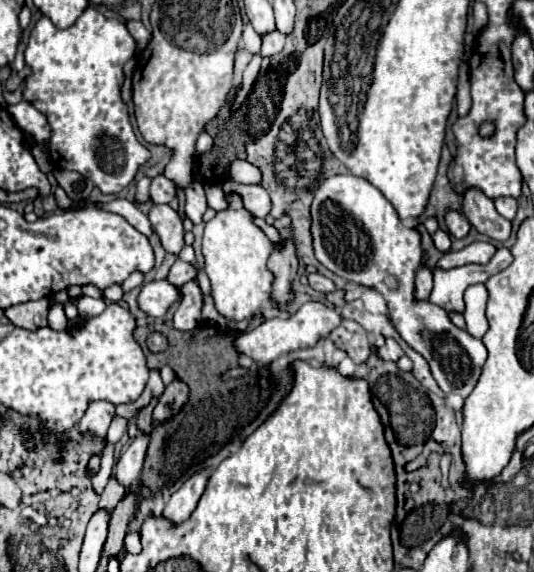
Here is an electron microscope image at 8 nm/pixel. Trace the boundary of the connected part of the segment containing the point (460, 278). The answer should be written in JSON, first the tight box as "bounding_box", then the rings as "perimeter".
{"bounding_box":[429,249,513,313],"perimeter":[[[497,249],[495,257],[487,265],[465,265],[457,269],[435,269],[433,271],[433,291],[429,301],[443,307],[445,311],[463,313],[463,293],[473,283],[486,283],[489,277],[503,271],[513,261],[509,249]]]}

